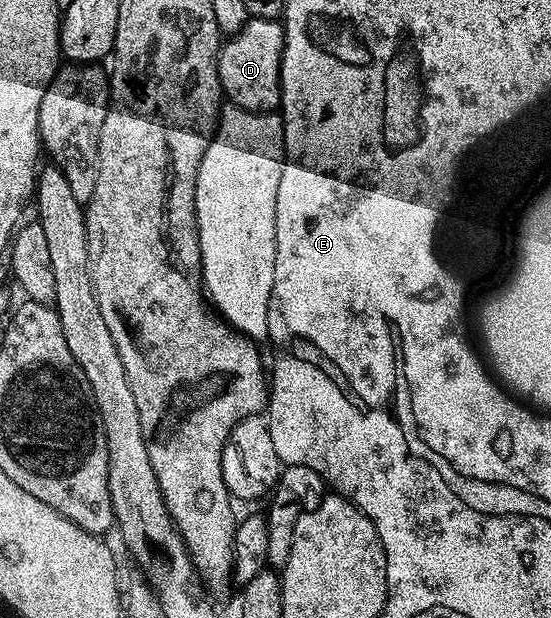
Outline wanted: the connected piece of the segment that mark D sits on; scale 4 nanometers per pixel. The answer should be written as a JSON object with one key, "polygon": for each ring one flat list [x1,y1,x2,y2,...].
{"polygon":[[251,17,219,48,219,86,234,106,271,113,279,107,279,66,283,56,283,25,271,17]]}

